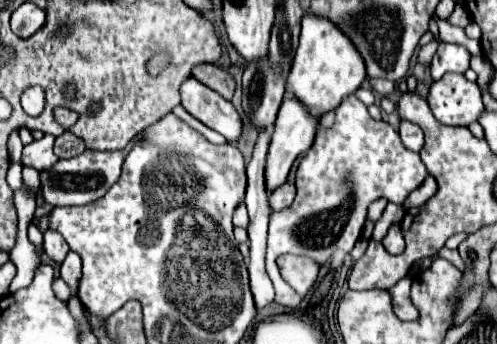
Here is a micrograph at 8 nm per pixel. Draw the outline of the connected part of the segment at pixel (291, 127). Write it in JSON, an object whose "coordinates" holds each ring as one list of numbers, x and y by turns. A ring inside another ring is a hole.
{"coordinates":[[284,98,280,110,278,110,278,118,274,122,274,134,272,134,272,142,270,142,270,150,268,150,268,160,266,160,266,188,268,192,276,190,276,186,282,186,288,178,288,172,294,164,294,160,308,152,308,148,314,144,314,136,318,130,318,118,310,116,308,110,294,98]]}

